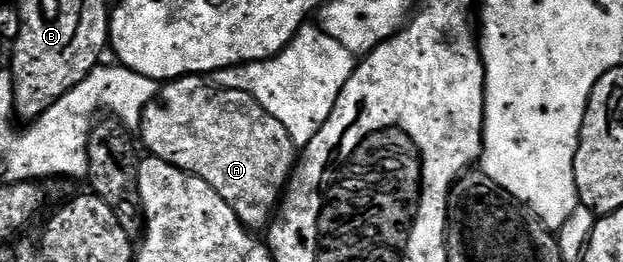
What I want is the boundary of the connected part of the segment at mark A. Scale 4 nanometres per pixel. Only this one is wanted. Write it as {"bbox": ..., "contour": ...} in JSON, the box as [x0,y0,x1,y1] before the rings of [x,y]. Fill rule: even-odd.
{"bbox":[137,76,297,232],"contour":[[[199,76],[177,78],[174,82],[160,85],[155,99],[145,108],[137,134],[141,142],[143,137],[150,157],[163,158],[169,164],[205,180],[205,184],[209,184],[209,188],[213,188],[213,192],[233,208],[241,224],[252,232],[262,231],[270,223],[297,161],[297,148],[281,120],[269,116],[253,96],[226,90]]]}

